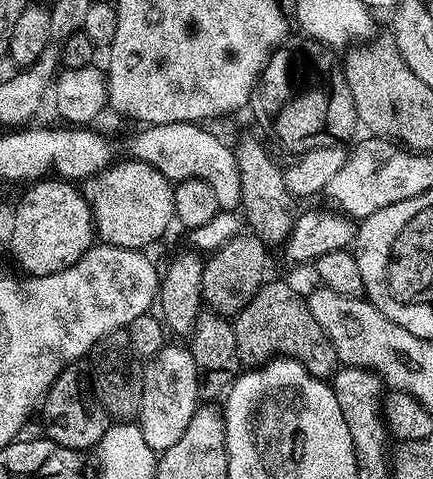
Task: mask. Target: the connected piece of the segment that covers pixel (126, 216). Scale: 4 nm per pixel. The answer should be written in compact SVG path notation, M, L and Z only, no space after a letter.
M124 158L123 161L113 162L104 172L98 172L91 179L82 181L81 191L91 207L91 216L95 219L95 231L98 239L104 244L121 246L122 248L150 249L150 244L155 244L167 232L167 227L175 220L173 210L173 184L172 181L161 174L153 166L140 160Z

